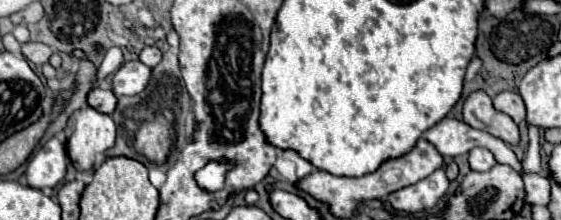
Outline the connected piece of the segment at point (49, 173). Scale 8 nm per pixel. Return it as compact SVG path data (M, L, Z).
M60 138L48 140L36 156L30 158L28 168L26 168L26 182L30 188L54 188L62 182L68 166L68 154L66 154L66 144Z

